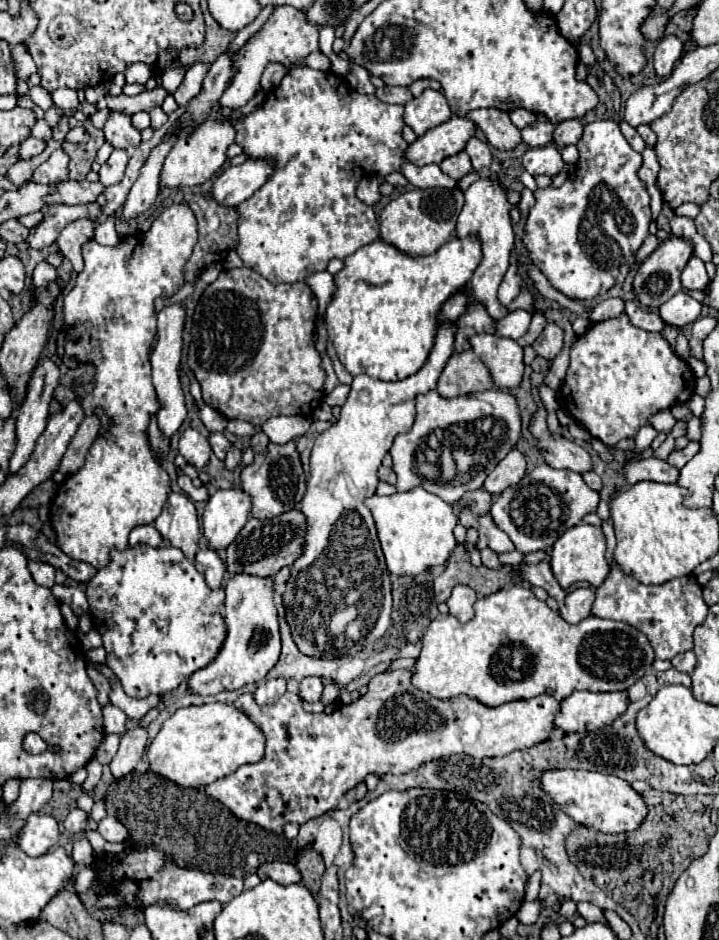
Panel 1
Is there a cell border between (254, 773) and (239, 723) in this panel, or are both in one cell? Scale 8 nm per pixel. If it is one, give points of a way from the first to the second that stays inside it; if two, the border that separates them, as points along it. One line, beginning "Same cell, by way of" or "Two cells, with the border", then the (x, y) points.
Two cells, with the border (234, 772), (234, 770), (237, 770), (240, 766), (260, 762), (260, 760), (264, 758), (266, 743)

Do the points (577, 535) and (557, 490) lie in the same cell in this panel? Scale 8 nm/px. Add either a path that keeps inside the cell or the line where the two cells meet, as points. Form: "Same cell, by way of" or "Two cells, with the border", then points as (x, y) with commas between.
Two cells, with the border (549, 552), (553, 548), (554, 542), (568, 528), (581, 524), (583, 521)

